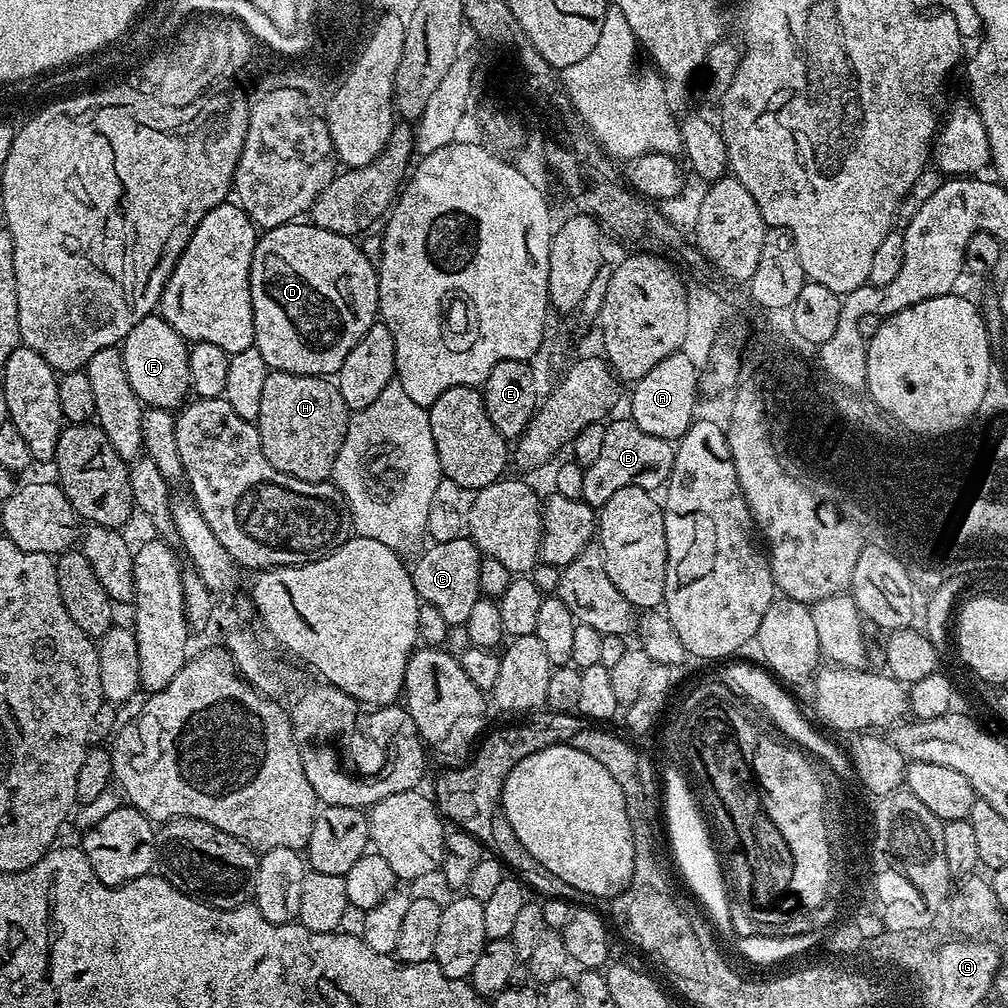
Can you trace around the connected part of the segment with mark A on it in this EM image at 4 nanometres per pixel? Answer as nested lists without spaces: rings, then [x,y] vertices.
[[[682,351],[670,354],[662,362],[658,362],[658,366],[650,370],[650,374],[635,381],[633,388],[636,389],[632,392],[632,413],[630,413],[632,423],[638,426],[638,430],[646,430],[646,434],[654,434],[654,438],[673,442],[679,440],[698,416],[696,413],[696,375],[698,375],[698,369],[694,362]]]

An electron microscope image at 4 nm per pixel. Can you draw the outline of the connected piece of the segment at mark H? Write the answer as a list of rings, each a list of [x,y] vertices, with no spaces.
[[[269,371],[266,383],[262,385],[262,406],[254,423],[260,435],[262,454],[266,454],[274,470],[282,470],[282,474],[290,474],[306,482],[318,482],[331,477],[338,450],[342,450],[342,442],[348,433],[349,419],[350,409],[342,398],[339,383],[322,376]]]

